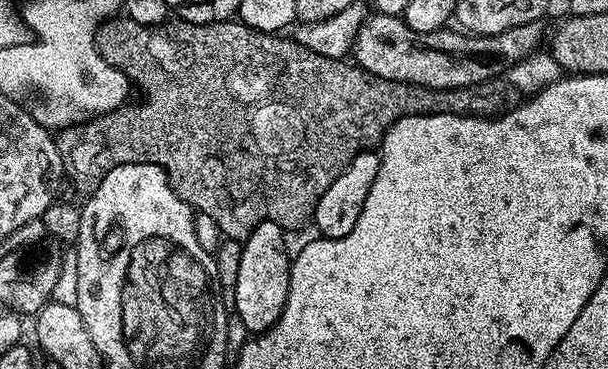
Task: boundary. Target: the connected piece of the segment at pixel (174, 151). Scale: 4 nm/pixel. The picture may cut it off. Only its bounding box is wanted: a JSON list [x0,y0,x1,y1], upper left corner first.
[57,18,520,242]

